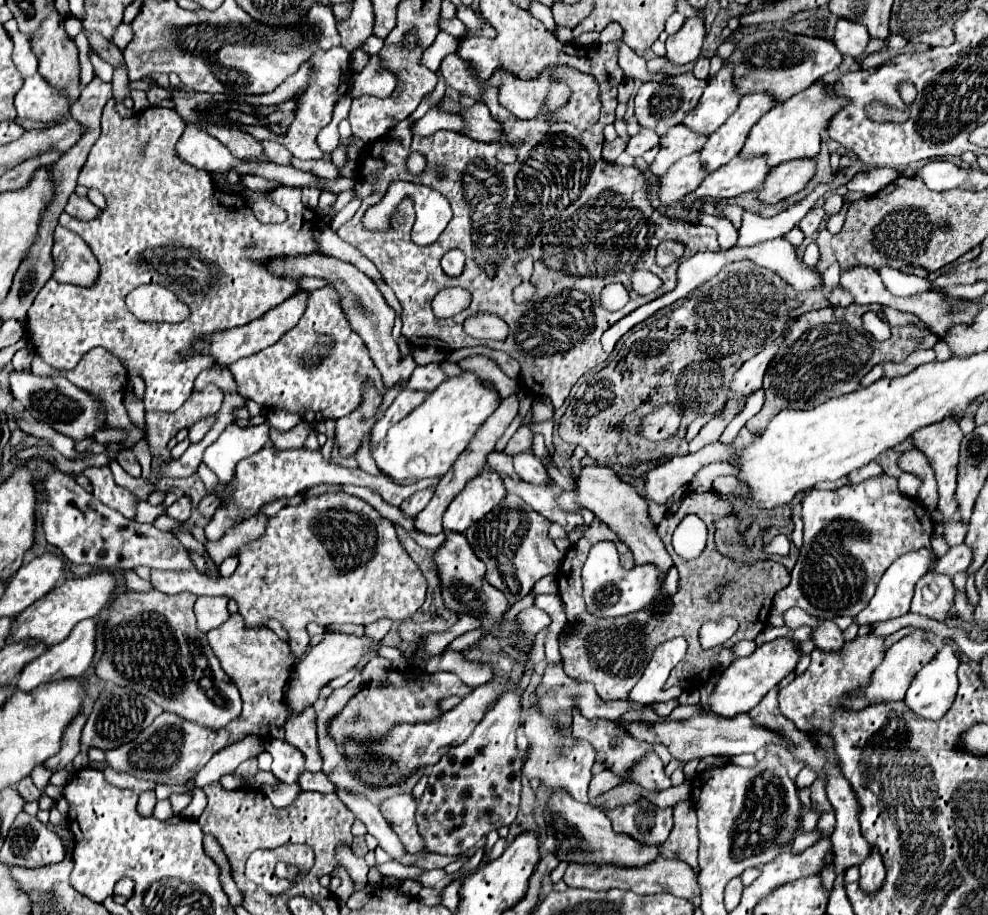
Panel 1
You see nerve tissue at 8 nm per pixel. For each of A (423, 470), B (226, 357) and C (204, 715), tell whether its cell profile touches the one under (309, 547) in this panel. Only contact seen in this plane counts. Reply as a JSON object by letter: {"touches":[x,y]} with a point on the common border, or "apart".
{"A":"apart","B":"apart","C":{"touches":[175,593]}}

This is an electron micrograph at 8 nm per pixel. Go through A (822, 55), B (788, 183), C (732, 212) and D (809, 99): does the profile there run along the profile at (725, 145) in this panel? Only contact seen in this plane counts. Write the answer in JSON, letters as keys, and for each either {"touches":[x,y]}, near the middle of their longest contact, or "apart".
{"A":{"touches":[763,90]},"B":"apart","C":"apart","D":{"touches":[754,125]}}

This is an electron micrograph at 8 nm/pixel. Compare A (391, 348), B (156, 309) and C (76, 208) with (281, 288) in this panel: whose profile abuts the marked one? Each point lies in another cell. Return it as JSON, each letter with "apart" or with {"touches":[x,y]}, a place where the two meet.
{"A":{"touches":[284,256]},"B":{"touches":[157,321]},"C":{"touches":[80,218]}}

